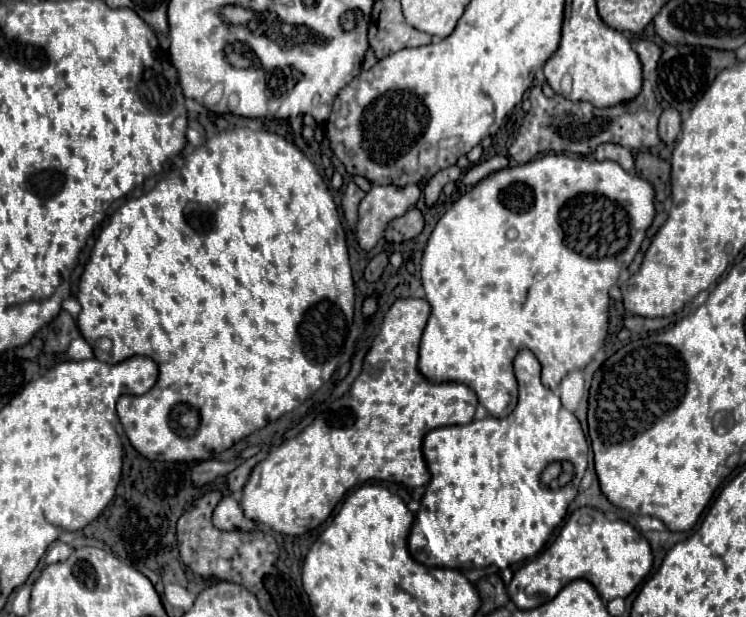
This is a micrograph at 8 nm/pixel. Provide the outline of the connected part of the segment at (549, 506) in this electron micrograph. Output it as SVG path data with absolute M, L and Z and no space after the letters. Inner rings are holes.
M523 349L517 357L515 357L515 375L517 375L517 381L519 381L519 403L517 407L513 409L511 415L503 417L503 419L495 419L495 417L485 417L481 421L473 421L473 423L467 423L467 425L449 425L449 427L439 427L439 429L433 429L425 435L425 441L423 441L423 455L425 455L425 461L427 461L427 467L431 471L431 483L427 485L427 491L421 499L421 507L415 515L415 523L411 527L411 533L409 533L409 553L415 557L415 561L427 565L427 567L451 567L451 569L459 569L459 571L467 571L467 569L473 569L473 567L489 567L489 565L497 565L501 569L513 565L513 563L521 563L521 561L527 561L531 557L535 557L543 547L545 543L551 539L553 531L557 529L557 525L563 521L565 513L567 513L567 507L569 503L575 499L577 495L577 487L585 475L585 469L587 469L587 451L589 451L589 445L587 445L587 439L585 439L585 433L581 429L581 423L577 421L577 417L567 411L559 397L547 389L543 383L541 383L541 363L537 361L537 357L529 351L529 349ZM563 465L571 465L573 471L567 471ZM551 467L549 471L557 471L555 467L561 467L559 473L553 473L553 475L545 475L545 469Z

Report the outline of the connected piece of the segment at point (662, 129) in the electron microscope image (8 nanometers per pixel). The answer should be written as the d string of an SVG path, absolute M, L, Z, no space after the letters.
M665 109L659 119L659 137L663 143L675 143L681 133L681 115L675 109Z

